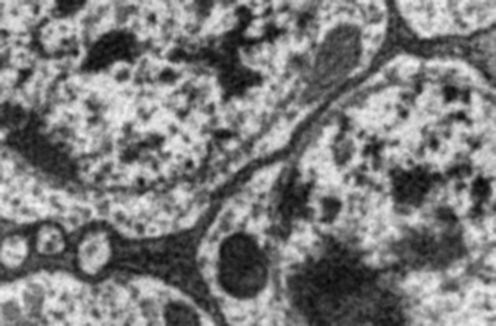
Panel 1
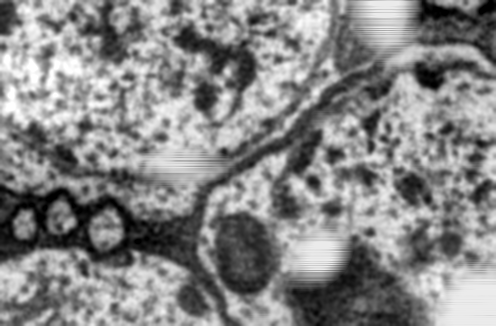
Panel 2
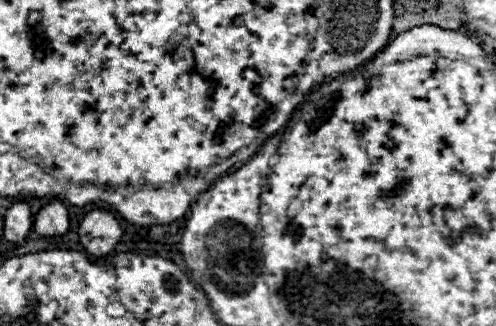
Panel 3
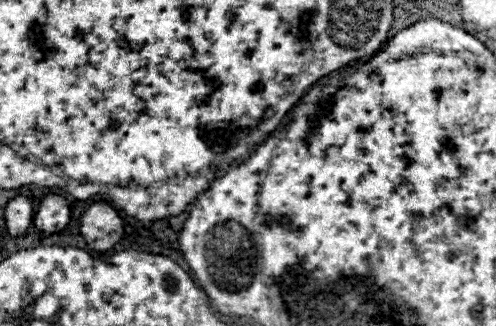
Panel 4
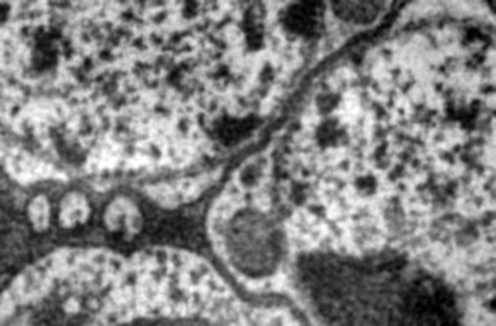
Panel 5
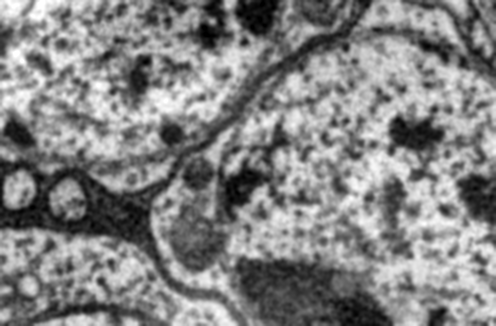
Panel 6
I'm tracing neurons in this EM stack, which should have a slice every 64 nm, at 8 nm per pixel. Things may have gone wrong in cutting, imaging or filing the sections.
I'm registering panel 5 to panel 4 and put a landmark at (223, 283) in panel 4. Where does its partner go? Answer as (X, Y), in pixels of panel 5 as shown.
(249, 271)

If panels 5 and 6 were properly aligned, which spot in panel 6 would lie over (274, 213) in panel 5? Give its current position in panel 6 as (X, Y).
(218, 213)

